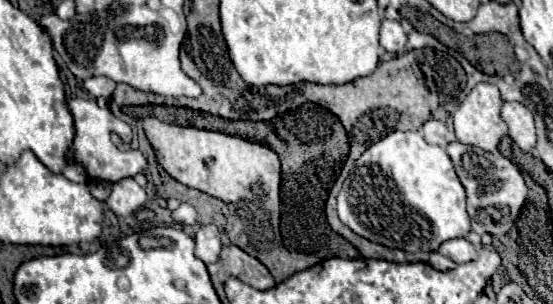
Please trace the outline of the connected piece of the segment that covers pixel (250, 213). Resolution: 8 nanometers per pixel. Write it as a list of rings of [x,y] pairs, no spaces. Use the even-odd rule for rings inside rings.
[[[154,116],[144,118],[144,132],[156,152],[158,164],[174,180],[216,196],[228,204],[230,216],[226,224],[226,236],[232,244],[258,258],[270,270],[276,284],[320,262],[318,256],[292,256],[292,252],[282,246],[280,160],[274,150],[264,144],[216,130],[166,124]]]

